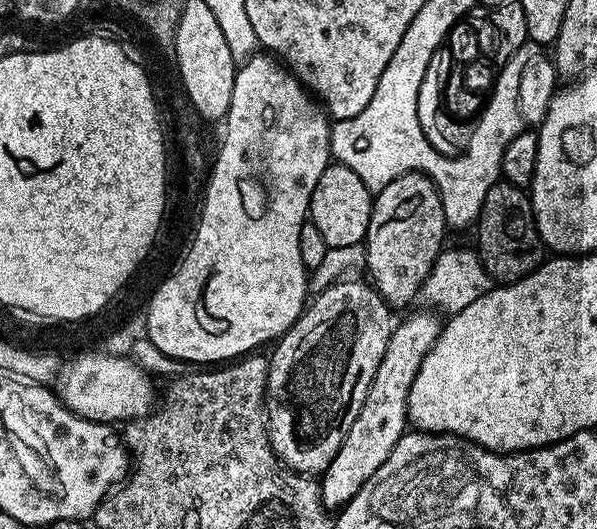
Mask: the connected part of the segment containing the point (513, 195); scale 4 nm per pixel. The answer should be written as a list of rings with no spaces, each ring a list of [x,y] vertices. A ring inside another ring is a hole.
[[[498,181],[489,188],[485,204],[477,219],[479,246],[477,253],[487,274],[499,284],[521,280],[545,260],[545,247],[533,216],[531,199],[527,190],[505,181]]]

